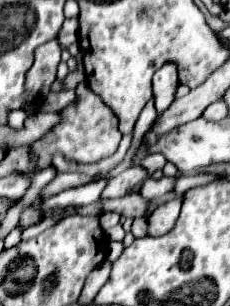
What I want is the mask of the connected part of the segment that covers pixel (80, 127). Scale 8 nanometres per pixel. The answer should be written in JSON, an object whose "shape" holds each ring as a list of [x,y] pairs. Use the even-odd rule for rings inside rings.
{"shape":[[[81,83],[77,89],[77,103],[73,103],[71,107],[63,109],[63,123],[57,125],[53,131],[49,131],[43,139],[35,141],[33,153],[39,157],[39,171],[51,165],[51,153],[53,151],[61,151],[67,159],[75,159],[79,163],[95,163],[99,159],[111,157],[121,141],[121,131],[117,127],[117,119],[113,115],[113,111],[109,111],[109,107],[105,107],[105,103],[99,99],[99,95],[95,95],[87,83]]]}

